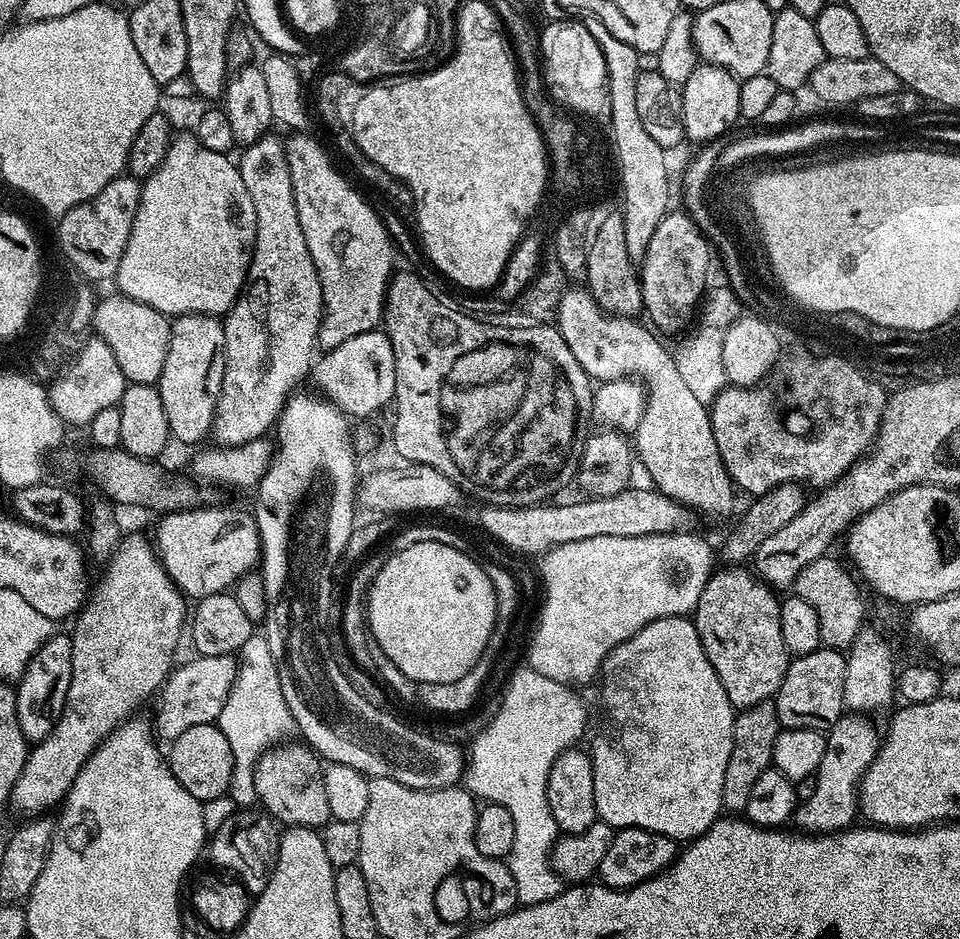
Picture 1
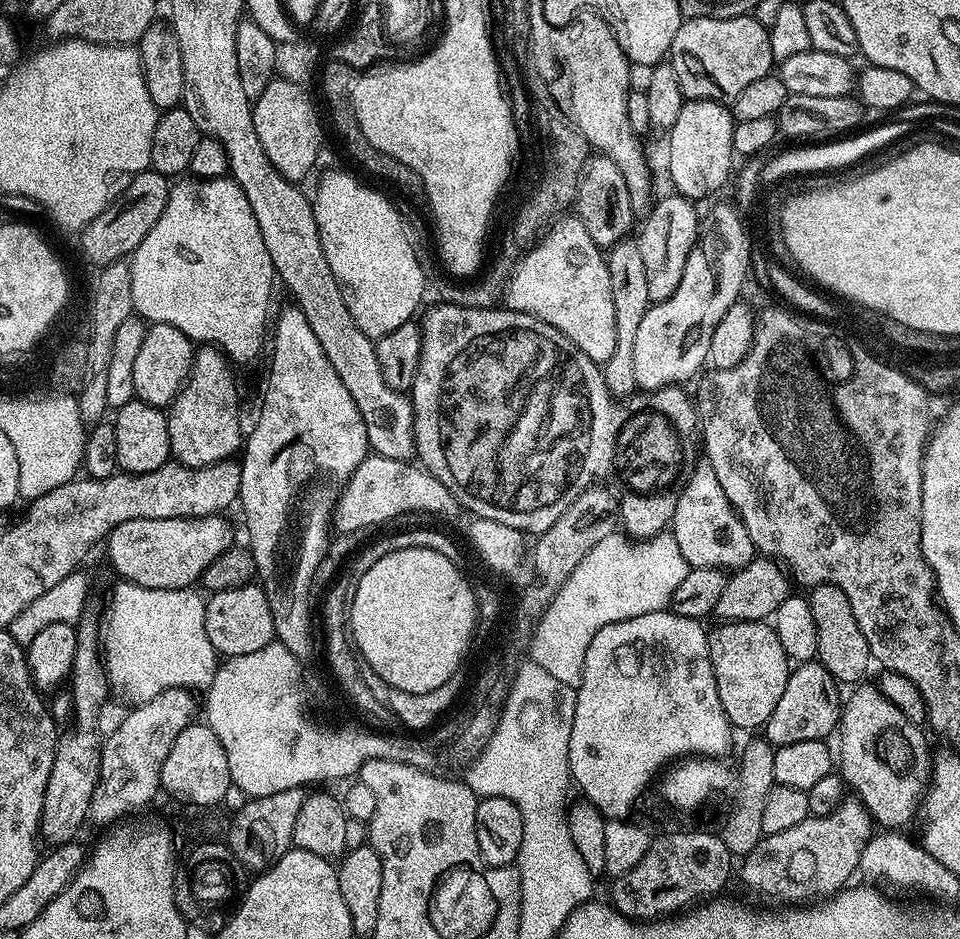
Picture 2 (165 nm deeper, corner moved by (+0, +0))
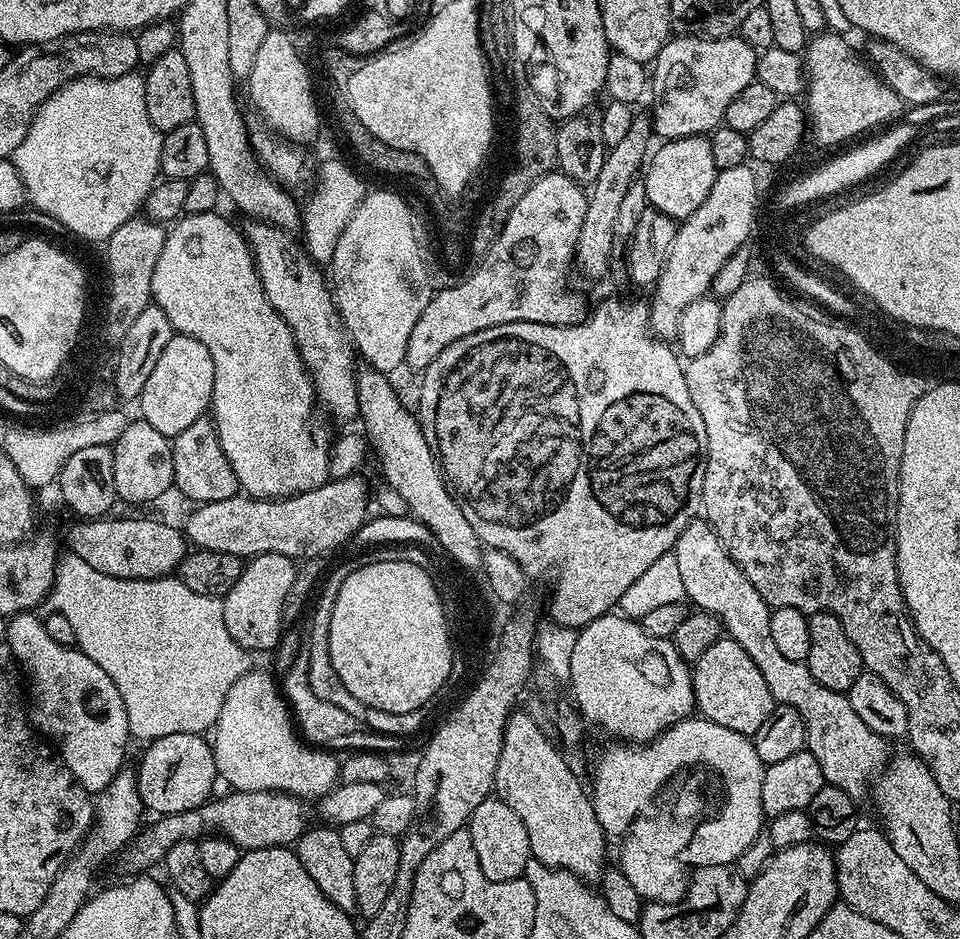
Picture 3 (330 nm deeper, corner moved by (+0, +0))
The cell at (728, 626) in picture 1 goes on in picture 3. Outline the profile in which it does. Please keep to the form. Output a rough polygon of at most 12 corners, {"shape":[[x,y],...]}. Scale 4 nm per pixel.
{"shape":[[719,638],[694,666],[715,724],[749,738],[774,701],[754,658]]}

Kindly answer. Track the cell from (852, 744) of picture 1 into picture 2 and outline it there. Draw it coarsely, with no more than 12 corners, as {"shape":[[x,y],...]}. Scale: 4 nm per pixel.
{"shape":[[859,798],[765,836],[740,876],[792,906],[857,875],[874,821]]}

